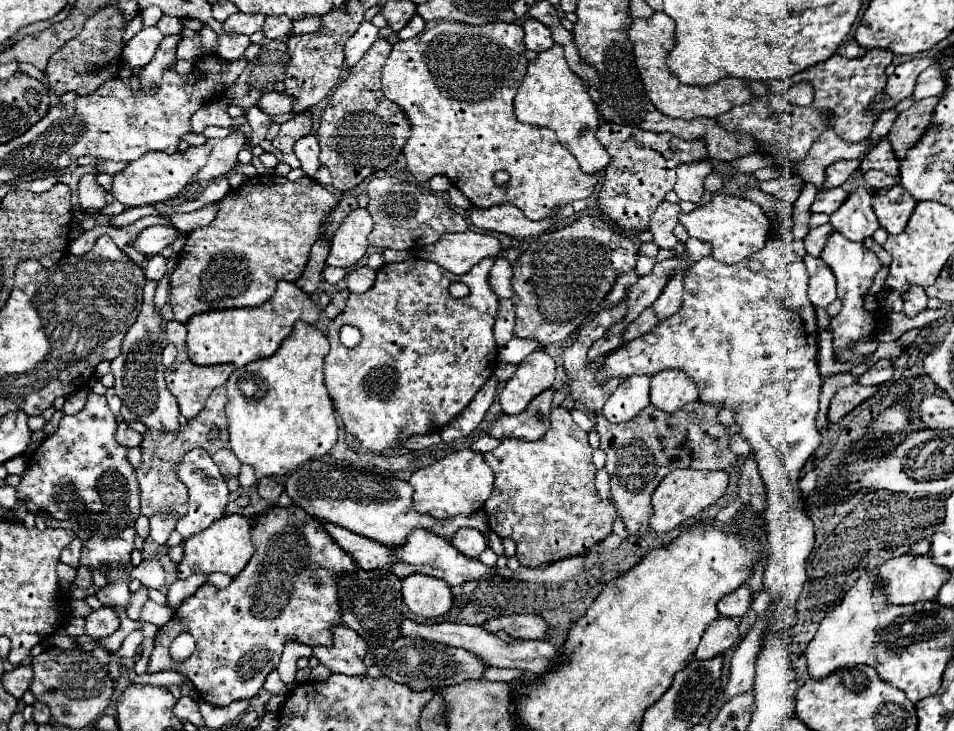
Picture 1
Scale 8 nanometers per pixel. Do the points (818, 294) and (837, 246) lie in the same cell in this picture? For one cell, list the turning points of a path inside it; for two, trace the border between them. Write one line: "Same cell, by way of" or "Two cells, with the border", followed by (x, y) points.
Two cells, with the border (820, 257), (827, 263), (827, 266), (829, 266), (829, 268), (833, 271), (834, 277), (836, 278), (836, 293), (838, 297)

